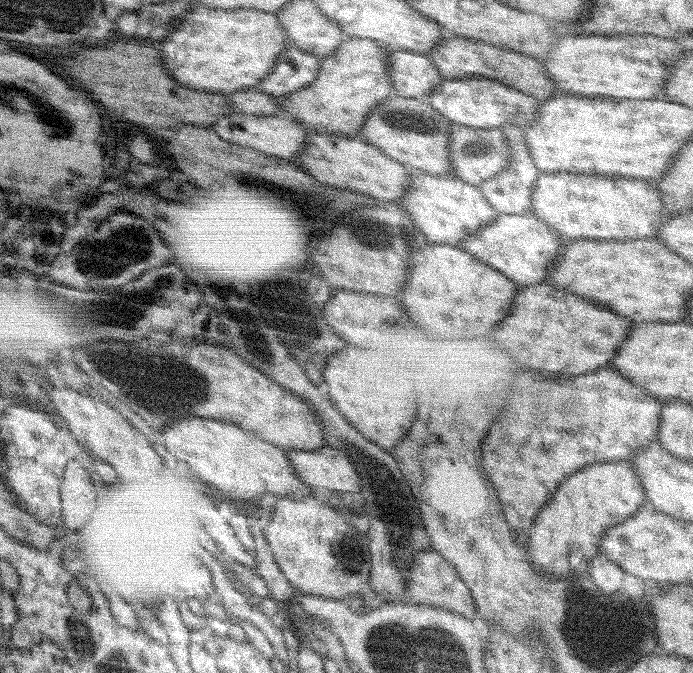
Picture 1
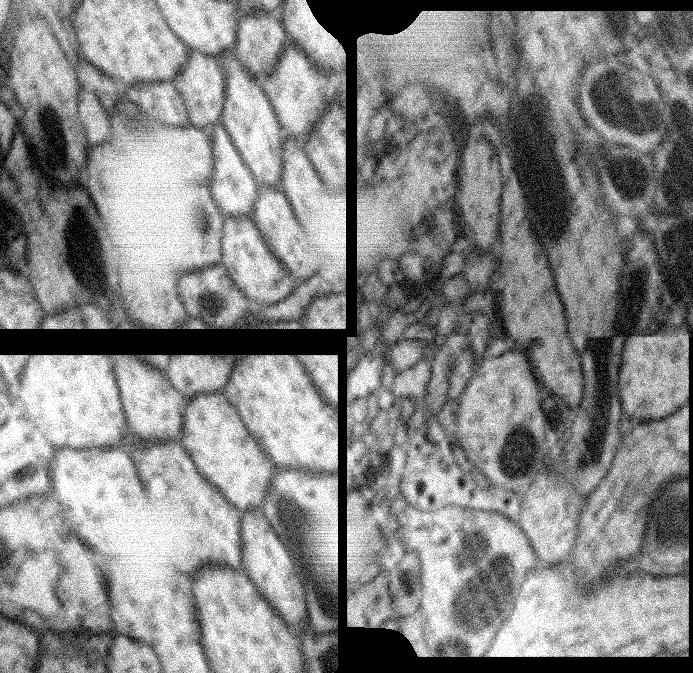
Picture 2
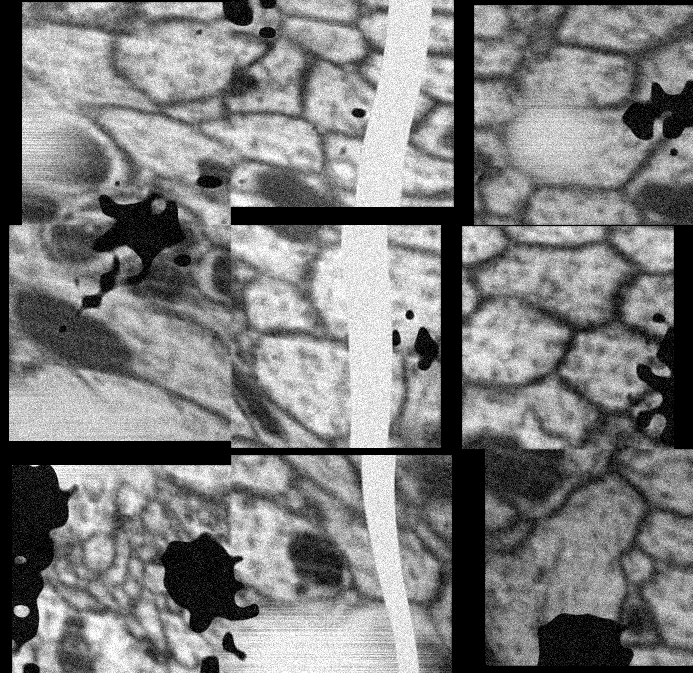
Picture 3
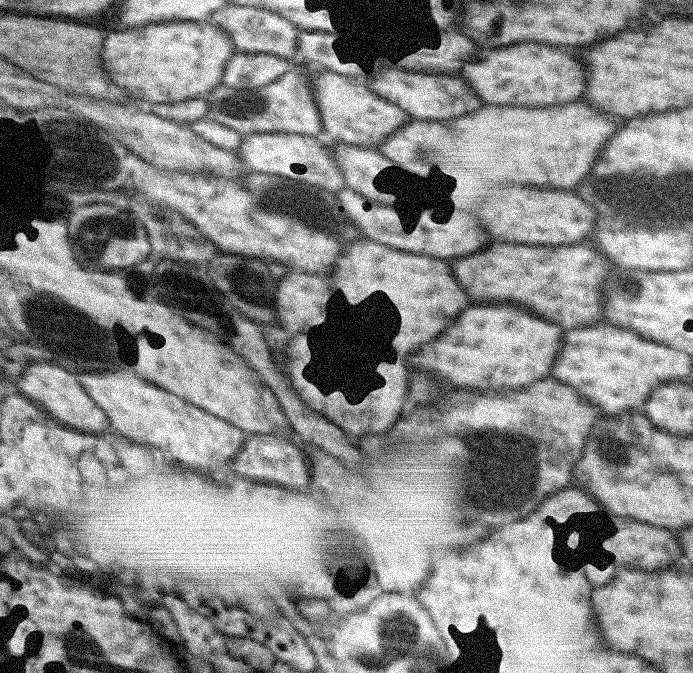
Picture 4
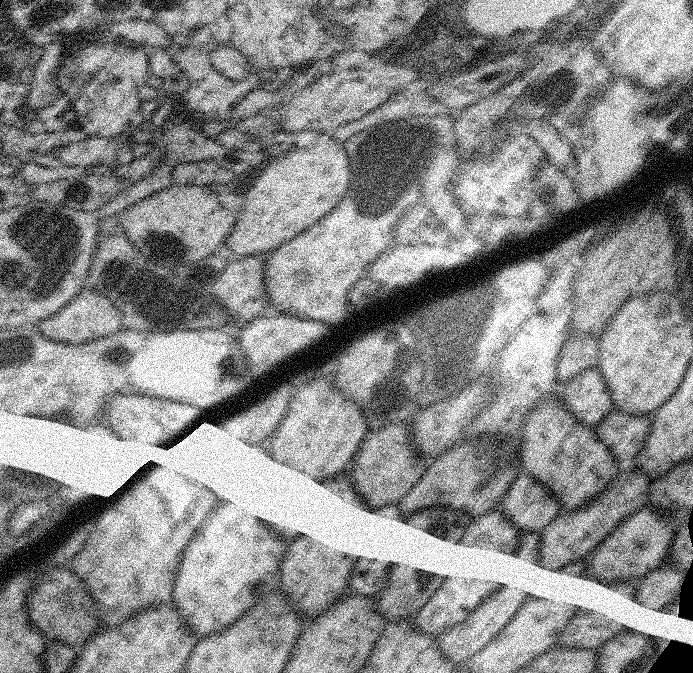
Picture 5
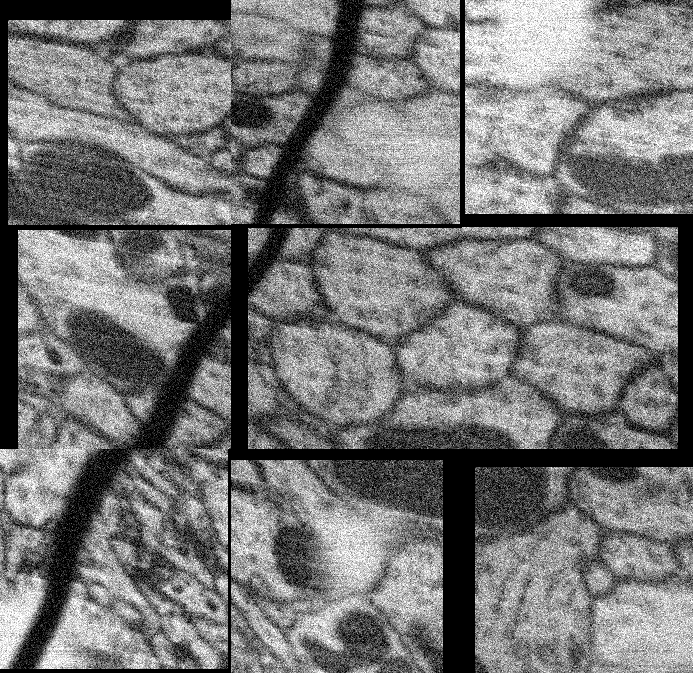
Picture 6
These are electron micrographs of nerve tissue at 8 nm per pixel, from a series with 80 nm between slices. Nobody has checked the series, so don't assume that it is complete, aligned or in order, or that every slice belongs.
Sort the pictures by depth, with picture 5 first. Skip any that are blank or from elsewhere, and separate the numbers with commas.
5, 1, 2, 3, 4, 6

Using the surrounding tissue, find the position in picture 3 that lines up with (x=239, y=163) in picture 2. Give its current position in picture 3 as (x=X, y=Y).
(x=338, y=28)

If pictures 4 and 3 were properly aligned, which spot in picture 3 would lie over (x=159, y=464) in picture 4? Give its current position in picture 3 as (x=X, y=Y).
(x=156, y=480)

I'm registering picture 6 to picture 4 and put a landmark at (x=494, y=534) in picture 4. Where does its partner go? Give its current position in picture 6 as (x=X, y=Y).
(x=496, y=546)

